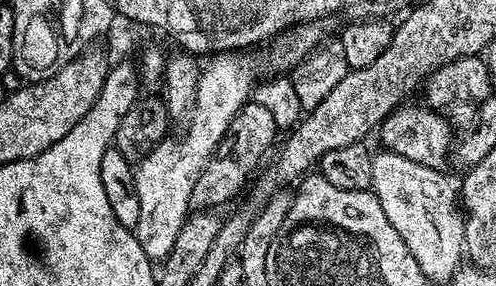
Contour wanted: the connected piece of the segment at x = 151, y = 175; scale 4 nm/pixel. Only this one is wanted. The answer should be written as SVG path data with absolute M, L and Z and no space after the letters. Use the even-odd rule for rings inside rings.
M235 52L213 56L212 66L201 72L197 83L195 113L188 127L179 134L177 141L160 141L158 147L135 166L139 214L134 232L142 251L146 251L153 263L163 262L170 255L178 231L182 231L184 221L190 216L192 192L194 183L198 183L198 175L202 175L230 123L240 114L241 107L253 96L252 80L256 73L244 57L247 56Z

